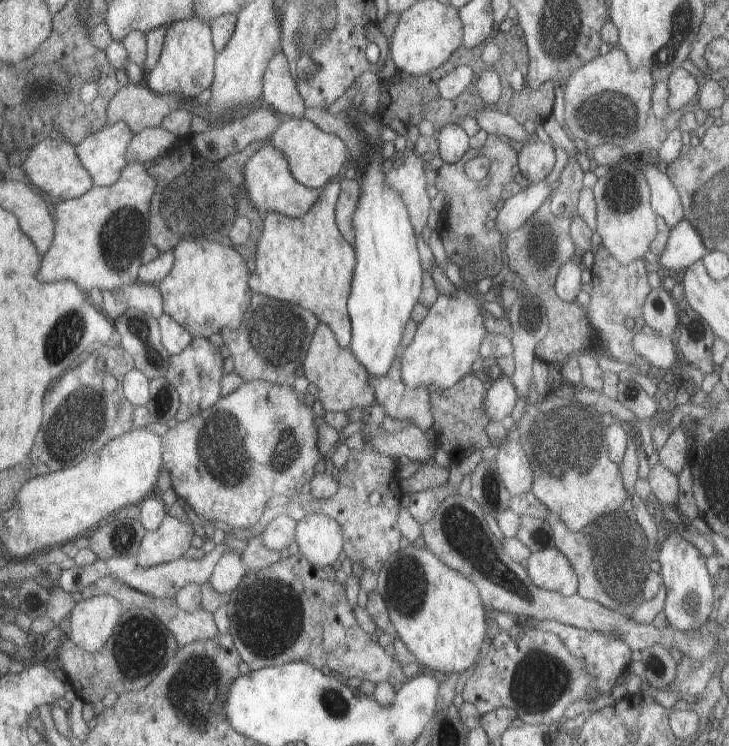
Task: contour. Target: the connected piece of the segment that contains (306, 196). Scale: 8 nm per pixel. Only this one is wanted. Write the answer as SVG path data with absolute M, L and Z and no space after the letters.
M269 140L265 148L261 148L261 152L251 156L245 178L249 182L251 200L263 212L281 212L289 218L299 218L299 216L305 216L321 196L319 188L305 188L301 182L293 178L293 172L289 170L289 164L285 160L285 152L279 150L277 144L273 144L273 140Z

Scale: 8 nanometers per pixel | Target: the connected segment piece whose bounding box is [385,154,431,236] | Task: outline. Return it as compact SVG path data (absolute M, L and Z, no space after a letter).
M409 154L401 162L395 162L395 166L385 174L385 184L393 192L397 192L407 206L409 220L413 222L413 228L417 236L423 232L423 228L429 224L429 196L427 196L427 164L423 162L423 156Z

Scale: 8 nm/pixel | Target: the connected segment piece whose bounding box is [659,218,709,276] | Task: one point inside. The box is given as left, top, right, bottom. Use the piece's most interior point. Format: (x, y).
(684, 247)

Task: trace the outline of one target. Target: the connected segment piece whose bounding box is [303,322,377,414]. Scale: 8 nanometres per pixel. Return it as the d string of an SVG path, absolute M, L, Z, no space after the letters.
M321 322L317 328L317 334L313 336L313 344L309 348L309 356L305 358L305 378L311 384L311 390L315 398L321 402L325 412L337 414L337 412L347 412L353 408L369 408L377 402L373 388L369 386L369 374L367 370L355 360L353 352L337 342L337 336L333 330L329 330L327 324Z

